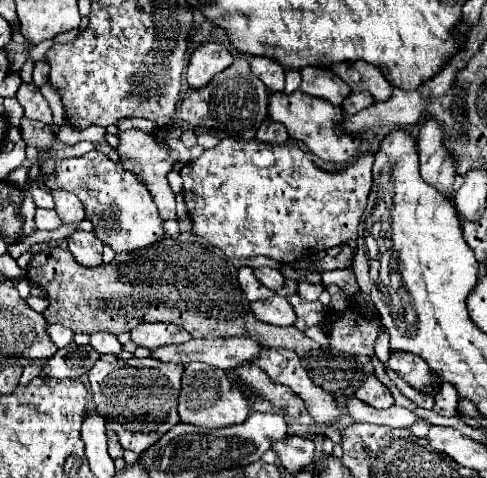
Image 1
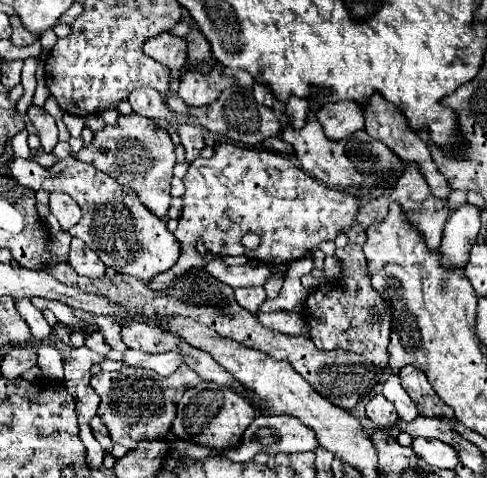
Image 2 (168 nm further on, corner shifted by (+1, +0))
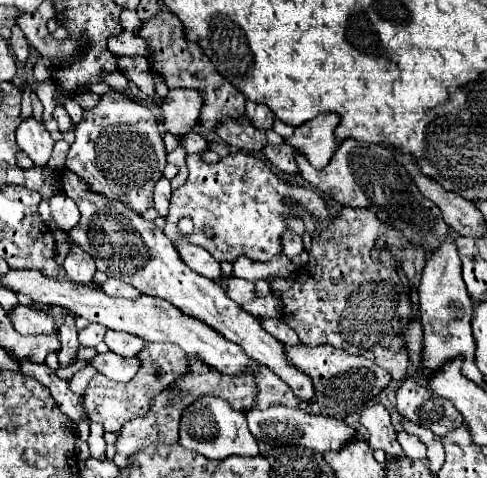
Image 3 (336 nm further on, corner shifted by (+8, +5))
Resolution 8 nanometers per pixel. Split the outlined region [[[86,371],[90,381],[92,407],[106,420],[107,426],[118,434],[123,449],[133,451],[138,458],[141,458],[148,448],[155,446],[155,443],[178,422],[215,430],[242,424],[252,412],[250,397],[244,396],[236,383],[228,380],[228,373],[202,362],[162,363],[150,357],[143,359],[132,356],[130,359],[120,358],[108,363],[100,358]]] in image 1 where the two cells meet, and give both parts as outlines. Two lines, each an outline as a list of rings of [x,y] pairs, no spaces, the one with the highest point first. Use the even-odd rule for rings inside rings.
[[[132,356],[112,363],[100,358],[86,371],[92,407],[118,434],[123,449],[133,451],[136,457],[141,458],[148,448],[155,446],[180,421],[177,408],[185,364],[162,363],[150,357]]]
[[[202,362],[185,364],[177,408],[179,423],[215,430],[242,424],[250,417],[250,397],[244,396],[236,383],[228,380],[227,374]]]

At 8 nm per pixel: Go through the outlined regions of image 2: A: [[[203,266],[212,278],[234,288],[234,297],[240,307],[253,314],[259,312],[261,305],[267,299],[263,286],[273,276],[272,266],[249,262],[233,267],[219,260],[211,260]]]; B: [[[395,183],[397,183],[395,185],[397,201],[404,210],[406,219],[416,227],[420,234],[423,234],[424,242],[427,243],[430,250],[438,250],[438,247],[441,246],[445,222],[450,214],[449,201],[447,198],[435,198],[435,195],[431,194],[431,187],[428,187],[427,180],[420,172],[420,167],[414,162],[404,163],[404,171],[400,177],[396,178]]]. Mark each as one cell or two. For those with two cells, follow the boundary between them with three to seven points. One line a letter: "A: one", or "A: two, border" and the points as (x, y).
A: two, border (262, 286), (248, 286), (234, 288)
B: one

